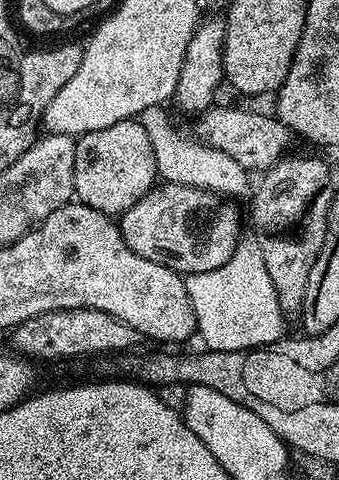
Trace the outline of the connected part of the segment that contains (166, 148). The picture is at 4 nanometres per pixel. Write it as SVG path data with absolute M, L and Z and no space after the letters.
M155 104L142 110L138 117L140 124L150 137L159 179L169 184L210 189L232 200L250 202L260 187L263 173L242 166L230 154L225 154L209 144L203 144L195 137L190 136L188 139L174 136L174 126L169 116L163 112L164 110L161 105Z

